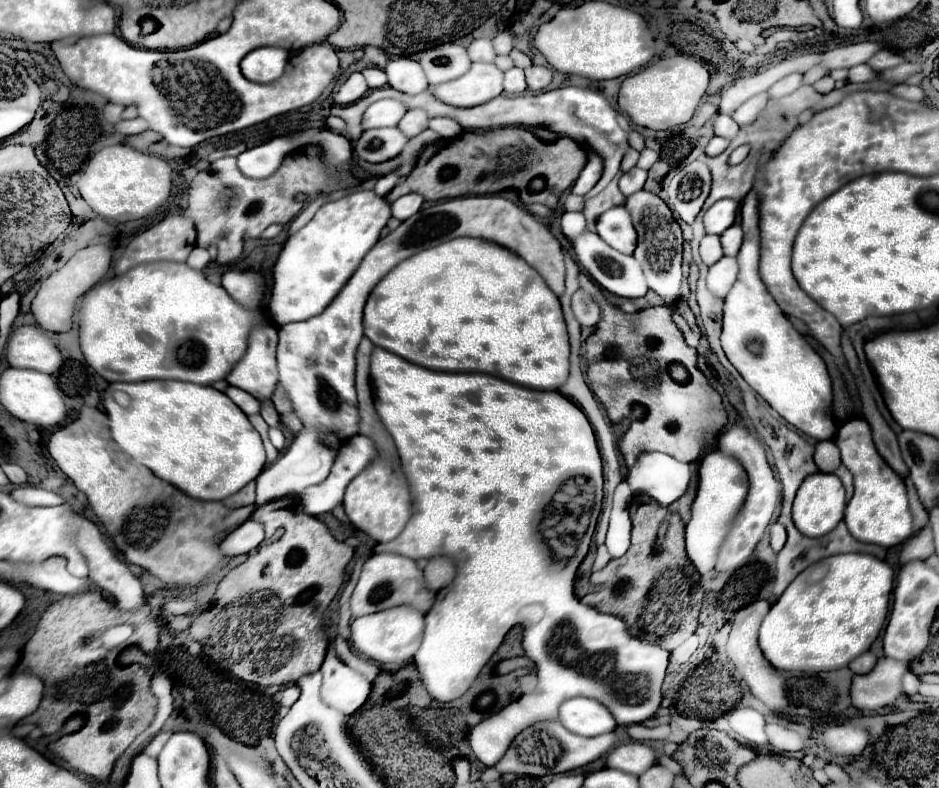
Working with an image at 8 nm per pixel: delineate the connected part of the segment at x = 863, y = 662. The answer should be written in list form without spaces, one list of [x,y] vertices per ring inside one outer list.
[[[865,652],[865,654],[861,654],[859,658],[855,658],[855,660],[849,664],[849,670],[851,670],[853,674],[869,674],[869,672],[873,670],[875,662],[877,662],[875,654]]]

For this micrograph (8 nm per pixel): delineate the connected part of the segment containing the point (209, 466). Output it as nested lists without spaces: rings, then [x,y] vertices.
[[[115,382],[103,394],[113,440],[157,478],[197,500],[225,500],[265,468],[265,448],[249,418],[227,394],[191,382]]]

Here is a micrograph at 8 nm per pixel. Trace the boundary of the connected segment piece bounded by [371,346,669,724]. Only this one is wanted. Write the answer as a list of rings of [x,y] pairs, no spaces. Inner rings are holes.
[[[373,348],[371,352],[371,380],[373,380],[373,390],[375,390],[375,408],[377,414],[381,416],[385,428],[391,432],[395,446],[399,450],[401,462],[403,462],[403,470],[409,482],[409,490],[411,490],[411,498],[413,498],[413,516],[407,522],[405,530],[388,543],[377,542],[373,548],[373,554],[379,552],[393,552],[393,554],[401,554],[407,558],[431,558],[431,556],[449,556],[457,562],[457,578],[451,582],[449,590],[445,592],[445,596],[427,612],[425,616],[425,636],[423,636],[423,644],[415,654],[415,666],[421,674],[421,682],[427,688],[429,696],[441,704],[445,702],[453,702],[457,696],[463,696],[469,686],[473,684],[473,680],[479,676],[481,668],[489,662],[489,658],[495,654],[495,650],[499,648],[499,644],[505,638],[505,632],[519,622],[519,612],[525,606],[539,606],[539,618],[541,622],[541,634],[535,640],[535,652],[541,652],[541,656],[531,656],[531,660],[537,664],[537,676],[543,678],[543,698],[555,698],[555,706],[559,706],[563,700],[573,698],[573,696],[587,696],[587,698],[595,698],[599,702],[603,702],[611,714],[615,714],[617,724],[639,724],[645,722],[647,718],[651,718],[659,704],[661,704],[661,684],[665,678],[665,670],[667,670],[667,658],[669,652],[663,650],[657,644],[647,644],[641,642],[639,638],[633,638],[625,626],[625,622],[621,618],[615,618],[615,626],[601,626],[599,624],[599,612],[591,610],[589,606],[581,604],[575,594],[573,594],[573,580],[575,580],[575,570],[581,564],[581,560],[587,554],[589,548],[589,536],[583,538],[583,542],[577,546],[577,552],[567,558],[567,560],[555,560],[549,546],[541,540],[537,528],[535,528],[535,512],[541,512],[549,502],[551,496],[559,490],[561,482],[565,482],[565,478],[573,478],[573,476],[587,476],[595,482],[597,492],[603,492],[603,474],[601,474],[601,456],[599,456],[599,448],[595,442],[595,434],[593,428],[587,420],[587,416],[583,414],[583,410],[579,406],[575,406],[571,400],[567,400],[565,396],[561,396],[559,392],[541,392],[541,390],[531,390],[519,384],[511,384],[507,380],[501,380],[497,376],[489,376],[489,374],[451,374],[451,372],[433,372],[421,366],[415,366],[403,358],[399,358],[397,354],[391,354],[383,348]],[[559,626],[559,642],[551,642],[549,638],[553,638],[555,628]],[[571,652],[587,652],[587,666],[567,666],[571,662],[575,662]],[[607,652],[613,652],[613,658],[605,658]],[[639,674],[647,674],[647,680],[641,680]]]

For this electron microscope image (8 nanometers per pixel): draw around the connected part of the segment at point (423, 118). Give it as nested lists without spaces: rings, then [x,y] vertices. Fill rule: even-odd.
[[[413,108],[413,110],[409,110],[409,112],[403,116],[403,120],[399,122],[399,128],[401,128],[407,136],[413,138],[413,136],[417,136],[417,134],[421,134],[423,130],[429,128],[429,116],[427,116],[425,110]]]

